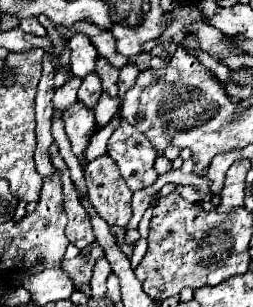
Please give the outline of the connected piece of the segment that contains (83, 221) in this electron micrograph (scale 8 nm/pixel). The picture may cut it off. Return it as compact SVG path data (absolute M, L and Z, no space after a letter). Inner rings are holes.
M52 143L50 147L50 157L54 161L54 165L58 169L62 169L62 187L64 187L64 209L66 209L66 215L68 215L68 225L66 225L66 237L70 239L70 243L74 243L78 249L84 249L88 247L92 241L94 241L94 235L92 235L92 225L90 225L90 217L86 215L84 207L80 205L80 199L78 199L78 193L74 189L74 183L70 179L70 173L68 173L68 167L64 165L64 161L58 157L58 151L56 151L56 145Z

